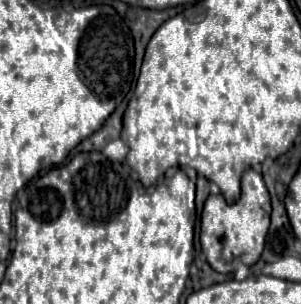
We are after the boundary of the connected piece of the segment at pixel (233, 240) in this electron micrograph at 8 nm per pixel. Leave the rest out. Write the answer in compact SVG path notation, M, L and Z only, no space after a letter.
M253 169L245 171L241 179L241 199L237 203L227 205L221 195L209 195L201 213L201 247L207 257L207 263L217 273L233 273L235 265L239 263L247 267L257 263L265 247L269 217L271 217L269 191L261 175Z

